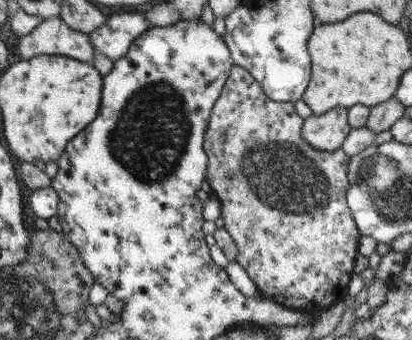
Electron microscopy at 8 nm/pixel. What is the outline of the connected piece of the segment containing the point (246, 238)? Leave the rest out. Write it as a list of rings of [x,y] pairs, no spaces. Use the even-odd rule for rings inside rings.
[[[232,65],[227,80],[221,89],[220,95],[210,111],[208,126],[204,135],[202,148],[207,156],[205,180],[210,185],[211,193],[218,199],[220,217],[223,219],[223,228],[236,245],[235,261],[245,270],[249,279],[255,284],[256,291],[265,300],[281,304],[287,308],[299,311],[320,311],[336,301],[344,299],[347,293],[347,284],[353,273],[355,254],[358,253],[359,230],[353,223],[353,218],[346,204],[345,190],[348,186],[346,169],[348,155],[339,148],[335,151],[319,151],[311,147],[300,134],[302,118],[295,114],[291,102],[274,102],[267,99],[259,85],[252,79],[251,74],[238,65]]]

